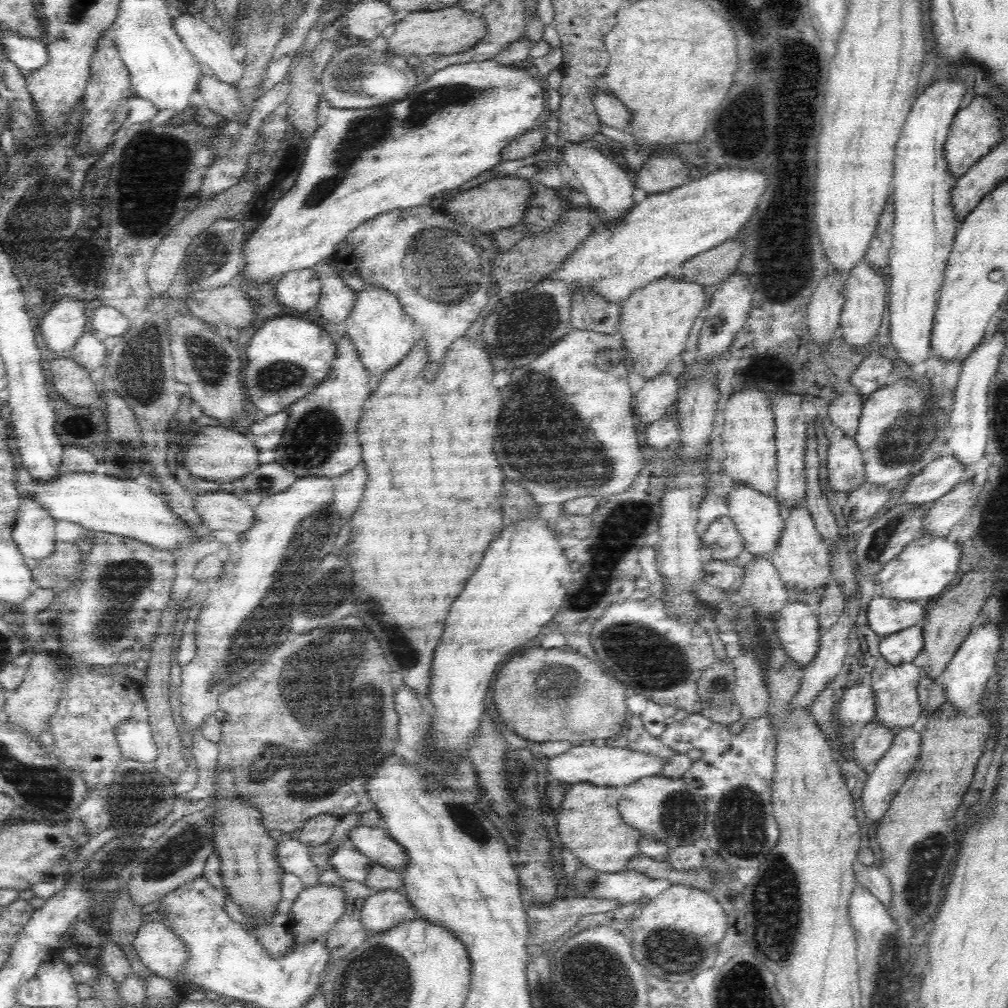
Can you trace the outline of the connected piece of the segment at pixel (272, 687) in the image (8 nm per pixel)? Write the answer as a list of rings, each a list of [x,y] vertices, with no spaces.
[[[342,618],[338,622],[330,622],[321,628],[314,629],[308,634],[300,634],[298,638],[292,640],[283,640],[274,652],[259,666],[250,676],[231,686],[226,692],[219,696],[219,711],[222,721],[221,737],[217,742],[218,756],[216,770],[219,774],[226,768],[230,767],[234,777],[234,787],[238,791],[239,800],[244,801],[249,806],[254,806],[262,814],[262,823],[268,831],[277,830],[284,833],[292,833],[302,829],[303,825],[313,817],[322,814],[332,814],[336,817],[346,817],[355,813],[366,813],[375,809],[371,802],[371,797],[366,793],[366,782],[374,774],[376,766],[380,760],[386,756],[394,754],[394,747],[398,741],[398,723],[399,718],[394,706],[394,686],[390,683],[391,666],[385,659],[381,645],[376,637],[362,624],[358,618]]]

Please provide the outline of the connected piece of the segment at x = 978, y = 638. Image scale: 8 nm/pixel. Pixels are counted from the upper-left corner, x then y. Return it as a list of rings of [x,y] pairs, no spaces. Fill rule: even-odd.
[[[981,622],[960,644],[952,660],[947,664],[939,683],[943,688],[946,702],[961,714],[974,714],[983,700],[988,680],[995,674],[997,654],[1000,650],[1000,631],[995,622]]]

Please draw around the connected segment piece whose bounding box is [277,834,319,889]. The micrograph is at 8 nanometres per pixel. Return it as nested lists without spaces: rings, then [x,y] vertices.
[[[289,834],[277,841],[277,852],[281,868],[290,875],[298,877],[303,889],[319,884],[318,868],[312,863],[309,850],[300,843],[299,838],[291,838]]]

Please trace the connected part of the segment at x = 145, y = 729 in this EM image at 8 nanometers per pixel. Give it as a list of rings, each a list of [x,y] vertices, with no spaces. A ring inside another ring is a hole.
[[[128,718],[118,724],[115,737],[124,759],[143,763],[155,762],[158,749],[149,722]]]

